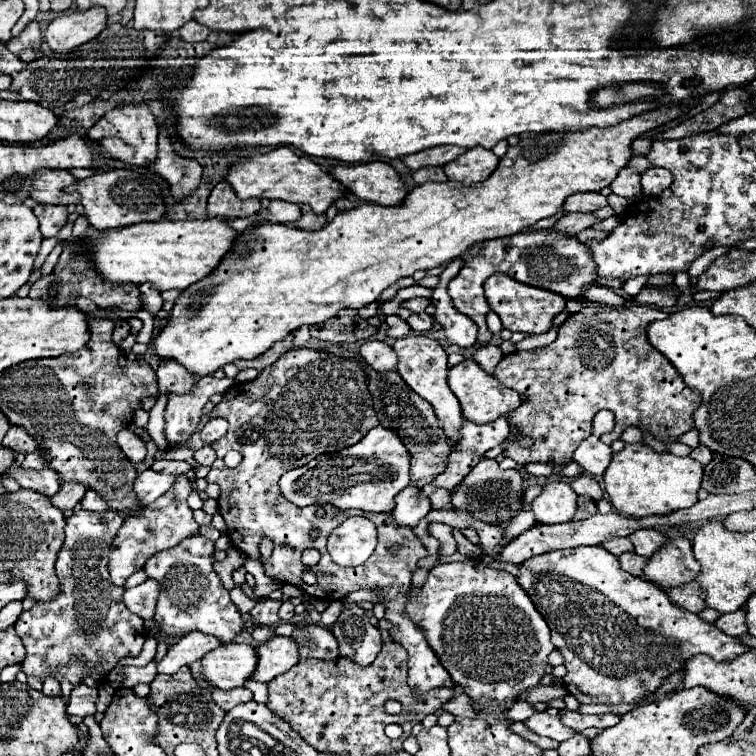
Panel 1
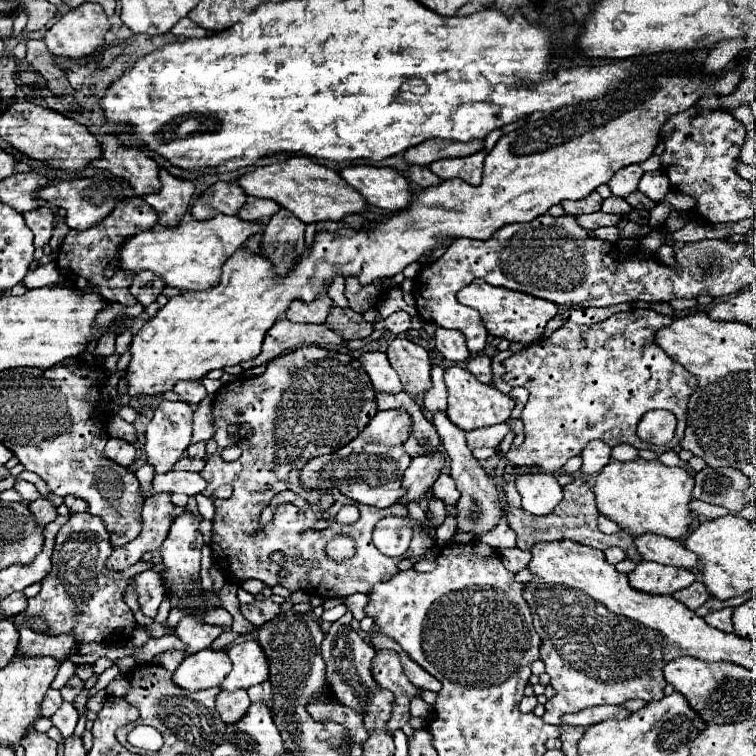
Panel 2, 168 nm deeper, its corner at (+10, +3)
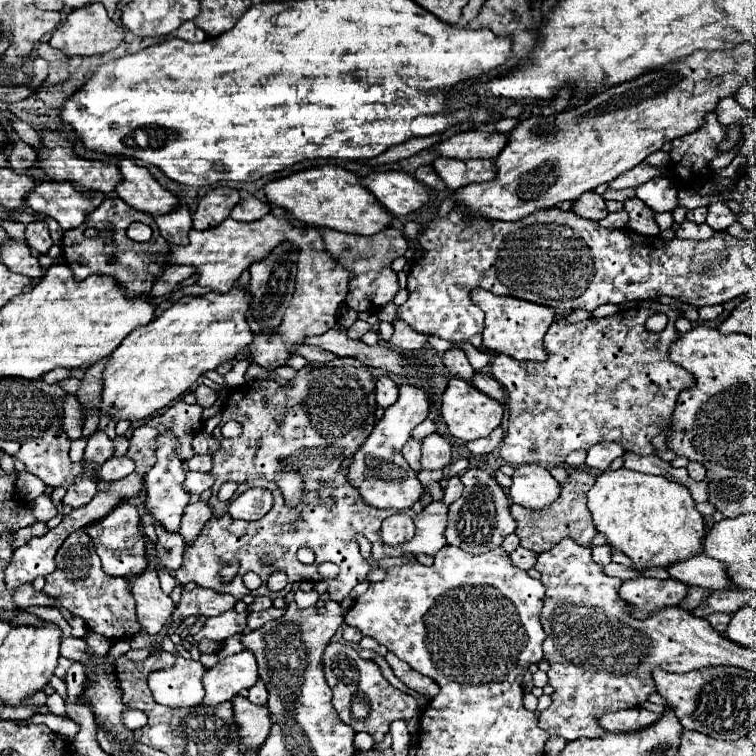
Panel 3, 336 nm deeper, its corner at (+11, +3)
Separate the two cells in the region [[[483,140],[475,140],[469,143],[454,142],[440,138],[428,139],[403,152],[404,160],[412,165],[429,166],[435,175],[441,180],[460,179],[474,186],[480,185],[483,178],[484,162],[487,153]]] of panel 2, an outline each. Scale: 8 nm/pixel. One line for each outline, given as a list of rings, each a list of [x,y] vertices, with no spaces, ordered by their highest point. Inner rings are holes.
[[[440,138],[428,139],[403,152],[404,160],[412,165],[430,166],[434,161],[452,157],[467,157],[484,149],[483,140],[469,143],[454,142]]]
[[[480,150],[467,157],[439,159],[429,167],[441,180],[458,178],[470,185],[478,186],[482,182],[486,157],[486,151]]]

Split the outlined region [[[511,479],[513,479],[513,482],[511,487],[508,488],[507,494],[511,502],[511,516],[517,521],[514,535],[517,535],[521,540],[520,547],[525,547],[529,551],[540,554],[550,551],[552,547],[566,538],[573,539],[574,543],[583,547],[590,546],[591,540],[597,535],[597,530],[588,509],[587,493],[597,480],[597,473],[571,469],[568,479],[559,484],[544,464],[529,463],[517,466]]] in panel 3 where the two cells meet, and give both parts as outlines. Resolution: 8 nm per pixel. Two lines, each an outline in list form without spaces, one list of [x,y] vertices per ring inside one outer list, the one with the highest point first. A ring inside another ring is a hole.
[[[529,463],[515,468],[507,494],[512,504],[541,510],[559,497],[560,484],[544,464]]]
[[[571,469],[568,479],[560,484],[559,497],[549,507],[542,507],[541,510],[527,509],[517,504],[510,504],[511,516],[517,521],[514,535],[521,540],[520,547],[537,554],[550,551],[562,539],[571,538],[574,543],[590,546],[591,540],[597,535],[597,530],[588,509],[587,493],[597,480],[597,473]]]

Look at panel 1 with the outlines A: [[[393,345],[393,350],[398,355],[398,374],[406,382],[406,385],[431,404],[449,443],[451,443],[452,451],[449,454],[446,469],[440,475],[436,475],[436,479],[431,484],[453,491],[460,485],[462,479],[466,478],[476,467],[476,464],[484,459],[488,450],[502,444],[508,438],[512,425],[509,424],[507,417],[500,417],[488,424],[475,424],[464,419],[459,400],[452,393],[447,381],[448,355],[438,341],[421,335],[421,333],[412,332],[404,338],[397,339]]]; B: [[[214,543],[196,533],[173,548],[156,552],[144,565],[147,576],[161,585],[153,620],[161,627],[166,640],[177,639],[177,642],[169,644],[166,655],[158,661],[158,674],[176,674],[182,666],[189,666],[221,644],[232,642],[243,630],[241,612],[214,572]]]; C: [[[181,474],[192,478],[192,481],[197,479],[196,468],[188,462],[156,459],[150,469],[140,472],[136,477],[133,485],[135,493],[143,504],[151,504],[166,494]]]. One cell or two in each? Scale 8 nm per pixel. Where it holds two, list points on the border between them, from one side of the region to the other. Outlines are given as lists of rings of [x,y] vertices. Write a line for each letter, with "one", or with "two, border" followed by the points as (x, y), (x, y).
A: two, border (465, 420), (459, 429), (460, 437), (454, 448)
B: two, border (176, 638), (189, 630), (198, 629), (215, 636), (222, 643)
C: two, border (150, 469), (173, 473), (176, 476)

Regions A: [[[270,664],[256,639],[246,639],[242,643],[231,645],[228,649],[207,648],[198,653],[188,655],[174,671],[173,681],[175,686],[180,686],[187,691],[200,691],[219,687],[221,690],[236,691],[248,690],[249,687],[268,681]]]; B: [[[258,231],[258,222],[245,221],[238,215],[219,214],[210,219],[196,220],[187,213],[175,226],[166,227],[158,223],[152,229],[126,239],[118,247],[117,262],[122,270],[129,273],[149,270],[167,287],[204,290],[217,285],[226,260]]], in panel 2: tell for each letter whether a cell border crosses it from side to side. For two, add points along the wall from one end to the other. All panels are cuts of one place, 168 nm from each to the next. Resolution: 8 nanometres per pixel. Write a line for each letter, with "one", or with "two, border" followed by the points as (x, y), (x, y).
A: two, border (227, 649), (226, 653), (229, 657), (230, 669), (221, 680), (220, 687)
B: one

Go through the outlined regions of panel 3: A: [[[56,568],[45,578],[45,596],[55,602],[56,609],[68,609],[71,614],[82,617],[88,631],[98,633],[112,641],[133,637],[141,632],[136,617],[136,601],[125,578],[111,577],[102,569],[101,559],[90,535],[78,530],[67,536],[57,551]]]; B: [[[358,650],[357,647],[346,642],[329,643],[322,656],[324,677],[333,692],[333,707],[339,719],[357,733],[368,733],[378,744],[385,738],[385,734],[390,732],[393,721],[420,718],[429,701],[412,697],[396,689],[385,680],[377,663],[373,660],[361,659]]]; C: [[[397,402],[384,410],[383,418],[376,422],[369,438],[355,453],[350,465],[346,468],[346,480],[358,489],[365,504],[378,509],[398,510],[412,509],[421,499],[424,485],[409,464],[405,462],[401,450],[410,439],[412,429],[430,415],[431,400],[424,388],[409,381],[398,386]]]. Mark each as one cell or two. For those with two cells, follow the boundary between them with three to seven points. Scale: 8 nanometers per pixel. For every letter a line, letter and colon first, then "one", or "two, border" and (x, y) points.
A: one
B: one
C: one

